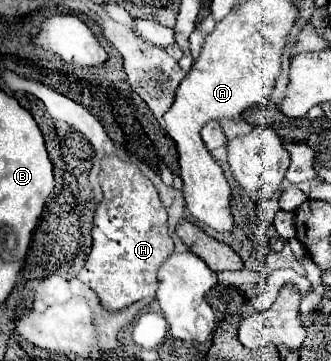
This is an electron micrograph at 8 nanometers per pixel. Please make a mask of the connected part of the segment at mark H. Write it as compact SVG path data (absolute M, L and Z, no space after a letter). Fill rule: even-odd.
M106 156L102 160L100 170L100 186L104 192L102 202L96 206L94 212L94 226L92 226L92 250L86 258L84 268L80 270L78 278L88 284L102 304L110 310L124 308L142 298L154 298L156 294L156 272L160 264L172 254L174 242L168 234L166 226L166 210L158 198L154 184L130 162L124 162L116 156Z

